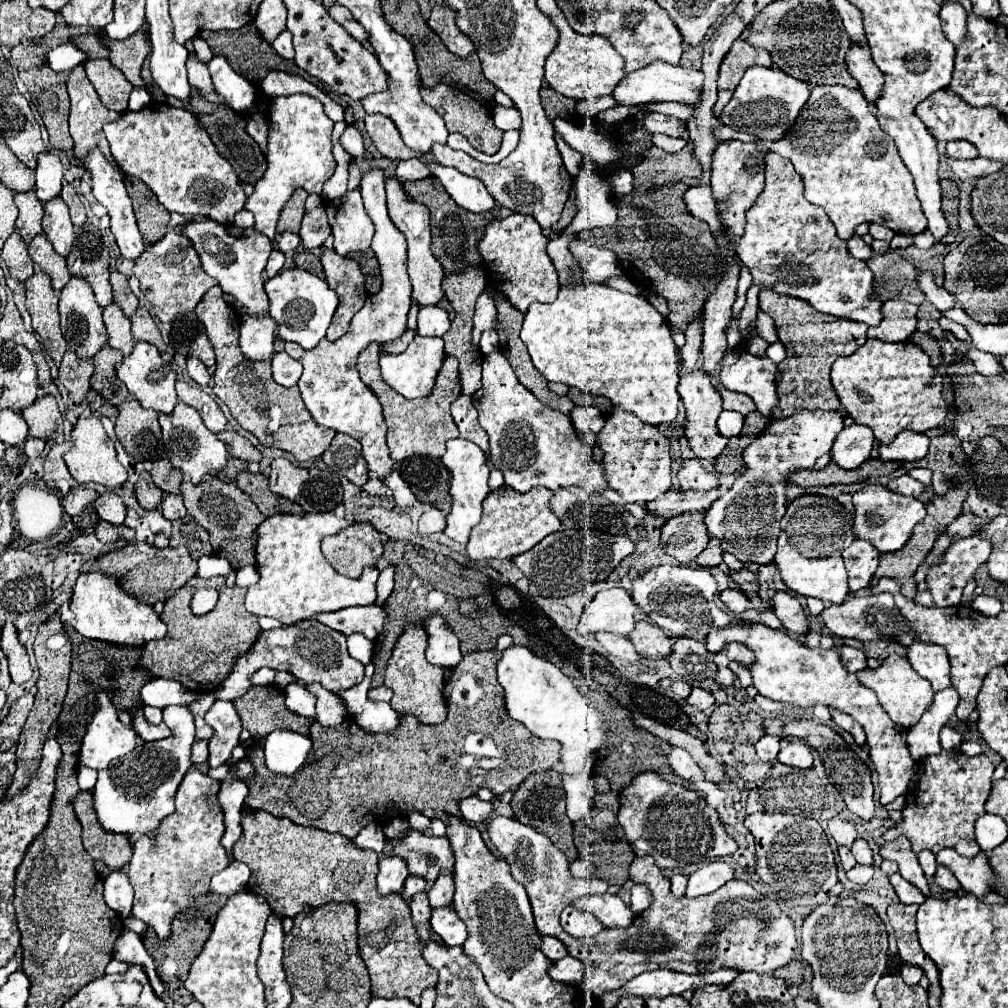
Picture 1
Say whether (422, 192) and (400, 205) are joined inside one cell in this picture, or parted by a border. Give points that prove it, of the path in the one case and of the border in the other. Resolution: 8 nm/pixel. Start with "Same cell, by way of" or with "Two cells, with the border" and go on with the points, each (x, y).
Two cells, with the border (414, 201), (428, 207), (431, 226), (430, 248), (436, 260), (442, 265), (444, 272)

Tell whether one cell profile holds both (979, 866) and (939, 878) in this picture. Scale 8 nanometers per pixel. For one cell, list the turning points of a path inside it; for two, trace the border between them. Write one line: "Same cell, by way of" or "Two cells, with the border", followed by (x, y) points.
Two cells, with the border (937, 865), (943, 864), (944, 866), (947, 866), (954, 873), (954, 876), (958, 879), (958, 882), (960, 883), (961, 887)

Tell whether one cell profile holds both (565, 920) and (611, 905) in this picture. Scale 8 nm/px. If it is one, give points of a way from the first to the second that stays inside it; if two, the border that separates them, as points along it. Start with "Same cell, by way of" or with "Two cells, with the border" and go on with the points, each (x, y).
Two cells, with the border (573, 905), (576, 908), (581, 908), (582, 910), (589, 912), (590, 914), (596, 915), (597, 921), (602, 922), (606, 930)

